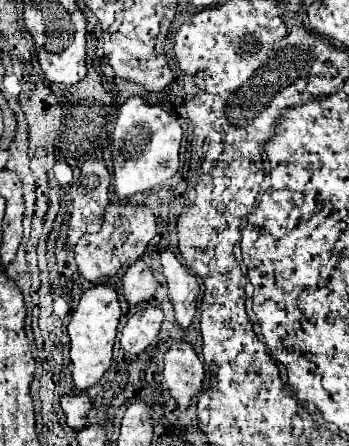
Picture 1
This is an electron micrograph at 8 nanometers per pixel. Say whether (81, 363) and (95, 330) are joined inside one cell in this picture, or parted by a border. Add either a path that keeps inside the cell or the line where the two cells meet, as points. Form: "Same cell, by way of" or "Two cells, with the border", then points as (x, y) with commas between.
Same cell, by way of (91, 347)

